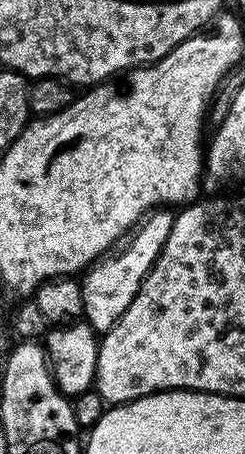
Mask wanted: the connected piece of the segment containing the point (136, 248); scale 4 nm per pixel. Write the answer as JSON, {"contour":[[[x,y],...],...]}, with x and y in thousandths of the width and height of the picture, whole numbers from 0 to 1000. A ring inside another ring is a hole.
{"contour":[[[665,456],[620,467],[547,507],[551,524],[490,557],[457,555],[449,562],[424,564],[335,604],[335,696],[392,736],[441,733],[478,711],[478,703],[494,703],[494,694],[510,694],[527,667],[543,667],[576,623],[596,615],[600,599],[616,595],[616,581],[649,568],[653,553],[673,544],[673,526],[690,526],[690,509],[710,489],[714,480],[694,458]]]}

